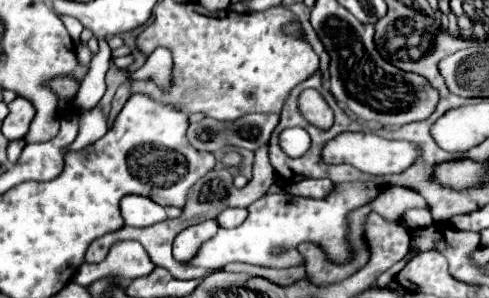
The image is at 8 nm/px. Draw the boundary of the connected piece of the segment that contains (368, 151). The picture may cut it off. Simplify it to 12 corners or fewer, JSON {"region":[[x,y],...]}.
{"region":[[340,133],[322,149],[328,165],[370,175],[414,163],[414,143]]}

